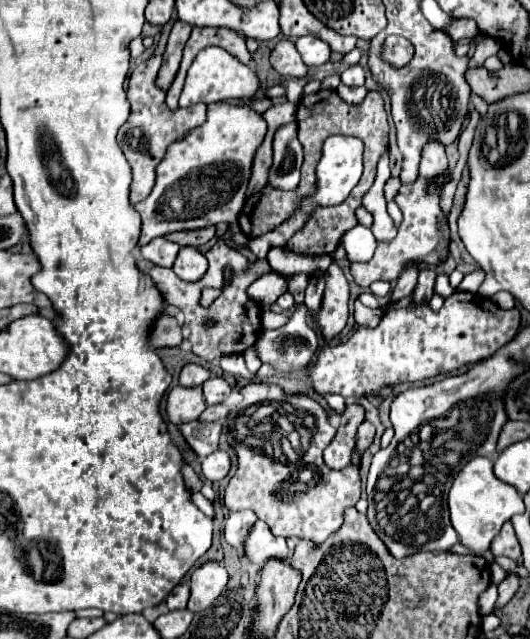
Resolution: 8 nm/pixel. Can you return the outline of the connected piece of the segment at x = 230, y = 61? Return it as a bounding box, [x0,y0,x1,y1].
[179,46,259,106]

